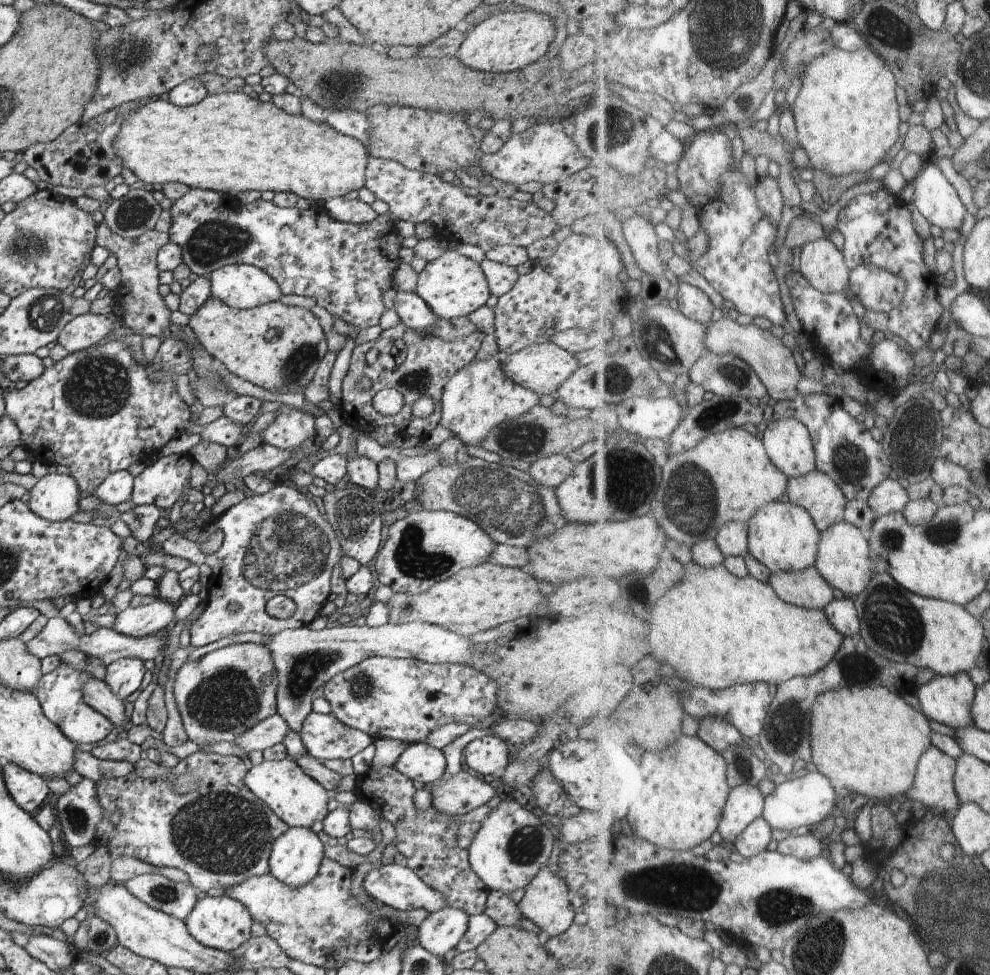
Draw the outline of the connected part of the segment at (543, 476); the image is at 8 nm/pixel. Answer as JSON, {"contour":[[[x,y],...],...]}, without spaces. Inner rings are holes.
{"contour":[[[562,454],[550,455],[532,463],[528,473],[536,483],[555,489],[572,472],[574,465],[575,458]]]}

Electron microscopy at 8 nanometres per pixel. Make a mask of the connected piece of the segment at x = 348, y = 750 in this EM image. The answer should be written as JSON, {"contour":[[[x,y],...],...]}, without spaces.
{"contour":[[[312,711],[304,719],[298,734],[307,754],[319,761],[351,759],[372,743],[369,734],[346,726],[332,713]]]}

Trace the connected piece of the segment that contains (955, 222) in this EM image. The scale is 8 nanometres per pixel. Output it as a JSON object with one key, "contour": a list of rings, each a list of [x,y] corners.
{"contour":[[[929,163],[915,185],[915,204],[931,224],[946,230],[964,226],[969,208],[940,166]]]}

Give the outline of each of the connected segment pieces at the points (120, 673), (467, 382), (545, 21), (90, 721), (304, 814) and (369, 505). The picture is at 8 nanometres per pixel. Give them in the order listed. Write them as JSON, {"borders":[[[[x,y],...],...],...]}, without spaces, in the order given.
{"borders":[[[[126,657],[115,660],[106,667],[104,680],[110,690],[124,701],[142,686],[146,670],[143,660]]],[[[498,350],[486,358],[475,358],[451,376],[443,388],[439,423],[451,430],[456,438],[460,437],[466,446],[480,445],[491,428],[528,412],[539,403],[541,396],[538,393],[506,378],[501,365],[502,356]]],[[[543,8],[541,11],[498,13],[482,20],[466,34],[457,52],[457,57],[462,64],[479,71],[520,70],[546,54],[555,34],[554,22]]],[[[63,662],[49,674],[42,675],[37,684],[36,696],[40,701],[42,712],[46,718],[58,725],[58,728],[75,744],[96,744],[104,740],[112,732],[113,724],[103,714],[88,706],[83,699],[82,687],[86,679],[90,678],[87,672],[74,670]]],[[[288,758],[254,765],[244,775],[244,784],[289,827],[308,828],[315,820],[323,820],[329,813],[326,804],[331,794]]],[[[340,485],[324,497],[327,521],[341,544],[341,552],[356,558],[361,565],[367,565],[382,545],[382,520],[374,495],[366,489],[353,485]]]]}

